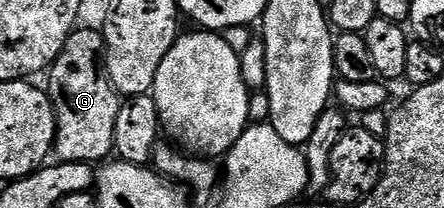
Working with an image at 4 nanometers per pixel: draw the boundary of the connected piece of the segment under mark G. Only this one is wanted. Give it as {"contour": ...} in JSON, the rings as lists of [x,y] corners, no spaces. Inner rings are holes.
{"contour":[[[75,28],[70,34],[70,38],[64,43],[62,54],[54,60],[54,64],[48,70],[48,92],[58,124],[53,152],[56,157],[58,155],[59,162],[102,163],[114,153],[116,115],[120,111],[122,101],[114,90],[114,84],[106,75],[106,41],[102,37],[101,28],[82,28]]]}

